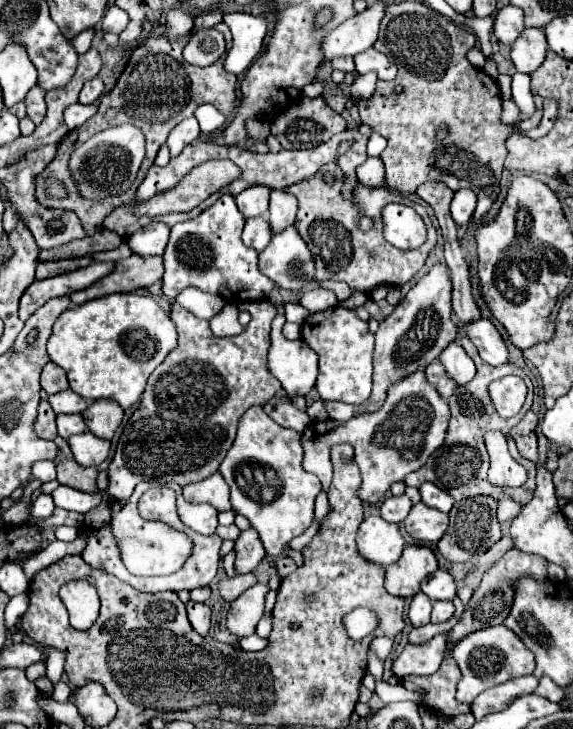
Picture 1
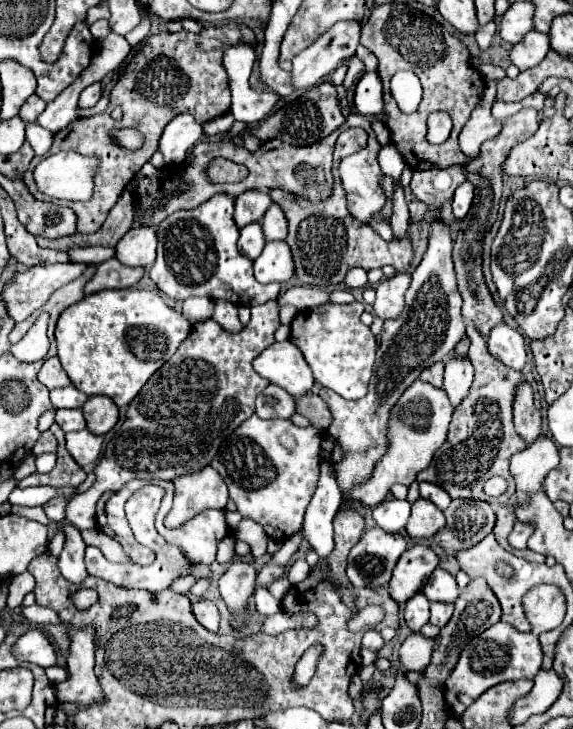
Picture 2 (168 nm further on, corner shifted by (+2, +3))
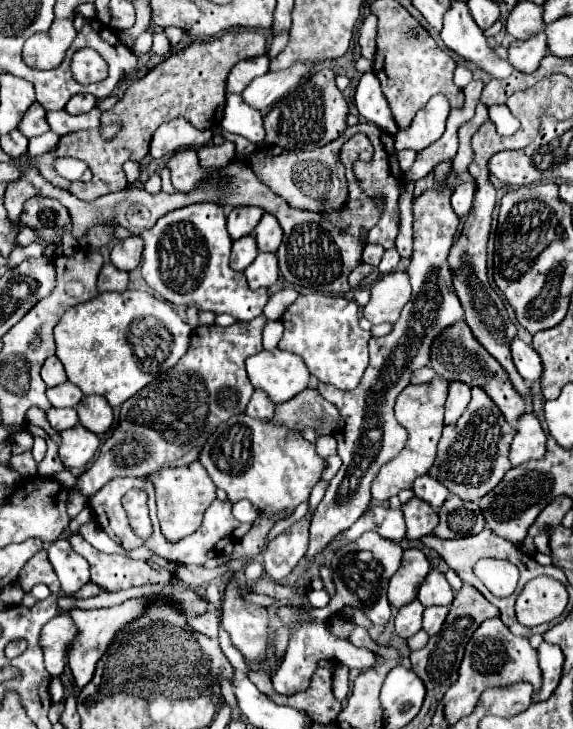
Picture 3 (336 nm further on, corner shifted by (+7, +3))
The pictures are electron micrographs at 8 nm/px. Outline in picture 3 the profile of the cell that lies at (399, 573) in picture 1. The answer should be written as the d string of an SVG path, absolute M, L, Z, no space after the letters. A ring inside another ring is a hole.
M404 550L402 566L398 568L398 574L390 578L388 602L396 608L402 608L406 602L412 602L416 598L418 586L424 582L428 572L430 562L422 550Z

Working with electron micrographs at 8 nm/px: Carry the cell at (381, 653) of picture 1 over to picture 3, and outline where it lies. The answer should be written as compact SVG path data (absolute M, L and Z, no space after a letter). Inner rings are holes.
M366 532L358 540L336 550L330 564L332 578L336 584L336 594L326 606L326 610L330 614L338 614L344 606L356 606L370 618L372 624L386 626L390 618L390 602L386 598L386 588L388 588L388 580L400 566L402 552L404 550L400 544L386 540L376 532Z

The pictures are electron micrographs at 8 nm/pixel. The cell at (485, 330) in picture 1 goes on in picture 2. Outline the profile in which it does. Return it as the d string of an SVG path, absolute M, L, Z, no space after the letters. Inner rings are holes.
M499 324L491 330L487 338L487 348L495 358L499 358L505 366L513 370L521 372L527 364L527 346L523 334L509 328L507 324Z

